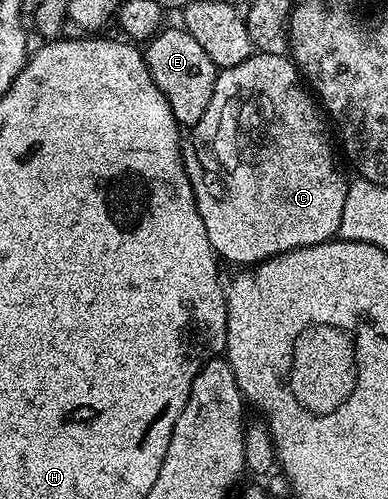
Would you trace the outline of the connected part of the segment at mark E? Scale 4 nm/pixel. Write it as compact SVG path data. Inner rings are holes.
M178 25L170 26L160 30L146 43L145 57L149 72L153 76L153 84L157 84L165 100L169 100L173 116L180 127L190 128L199 123L201 116L205 116L205 108L209 108L209 100L213 100L217 67L187 30Z

